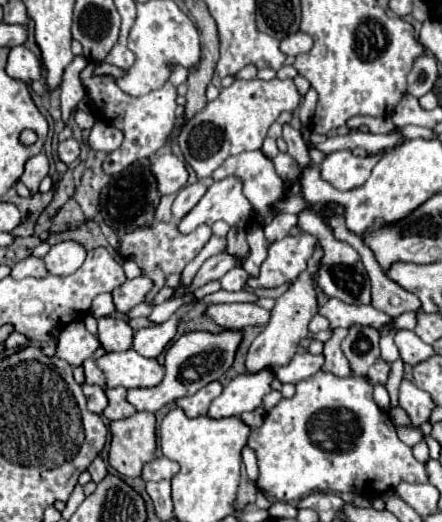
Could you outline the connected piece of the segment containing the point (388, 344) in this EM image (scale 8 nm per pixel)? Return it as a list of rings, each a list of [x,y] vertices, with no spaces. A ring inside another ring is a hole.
[[[391,330],[391,334],[380,337],[379,347],[381,358],[385,362],[393,362],[393,360],[399,358],[399,350],[397,350],[397,346],[395,346],[395,342],[393,342],[393,334],[395,334],[395,332],[397,332],[397,330]]]

